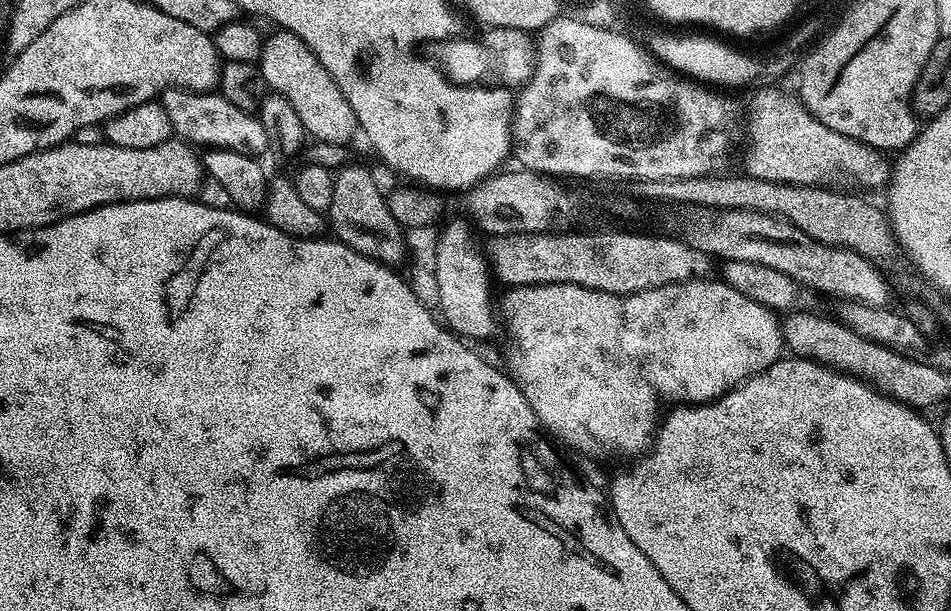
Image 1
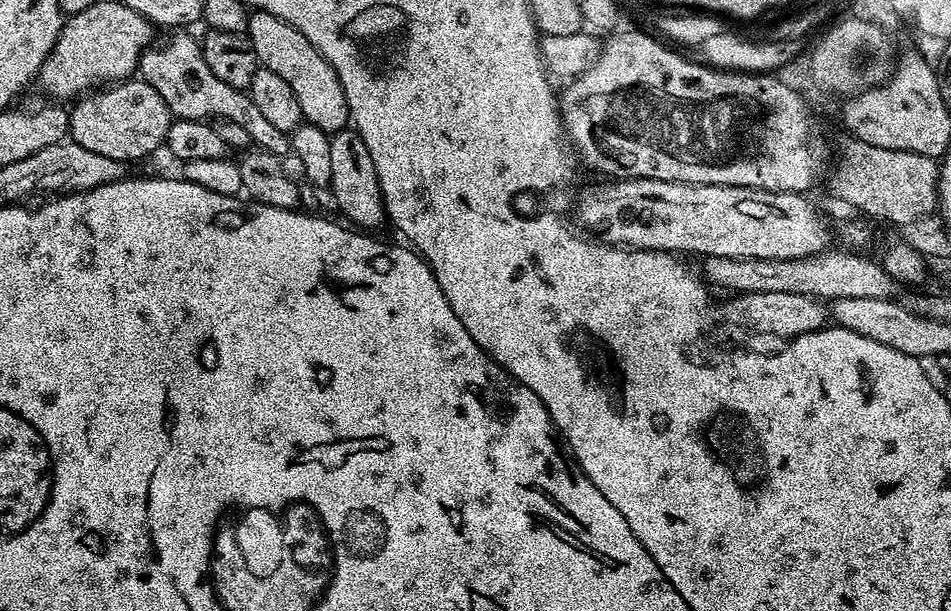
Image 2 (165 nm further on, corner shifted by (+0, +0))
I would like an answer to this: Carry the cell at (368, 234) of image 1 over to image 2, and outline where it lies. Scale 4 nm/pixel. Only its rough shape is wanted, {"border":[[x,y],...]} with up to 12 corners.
{"border":[[359,132],[331,135],[329,189],[355,227],[385,223],[377,168]]}

